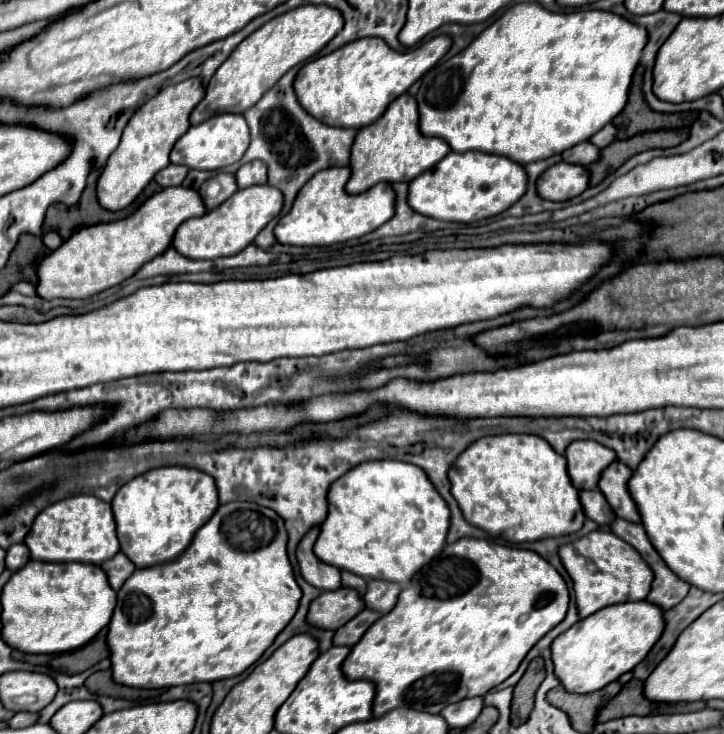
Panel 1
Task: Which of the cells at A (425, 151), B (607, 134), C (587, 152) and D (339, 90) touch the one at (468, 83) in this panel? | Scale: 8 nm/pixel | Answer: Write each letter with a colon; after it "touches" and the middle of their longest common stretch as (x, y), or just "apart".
A: touches (423, 133)
B: touches (600, 128)
C: touches (575, 144)
D: touches (429, 69)

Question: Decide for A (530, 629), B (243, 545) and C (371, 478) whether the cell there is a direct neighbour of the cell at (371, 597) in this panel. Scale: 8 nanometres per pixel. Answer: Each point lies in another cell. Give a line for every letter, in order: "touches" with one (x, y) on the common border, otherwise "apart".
A: touches (395, 603)
B: apart
C: touches (385, 580)

